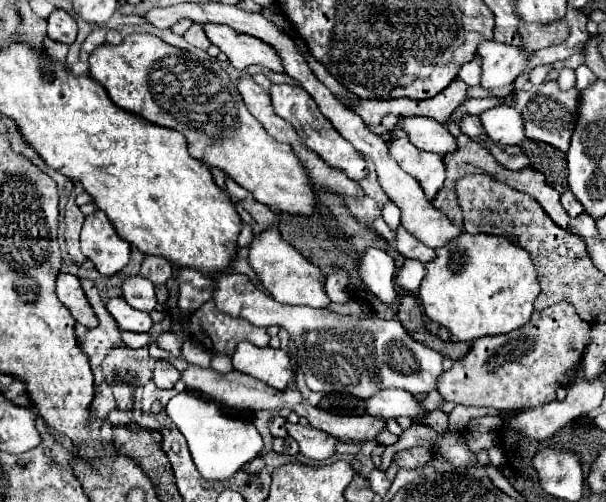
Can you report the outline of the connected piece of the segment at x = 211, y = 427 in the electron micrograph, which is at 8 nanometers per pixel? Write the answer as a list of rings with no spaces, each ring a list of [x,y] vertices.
[[[181,392],[169,400],[165,410],[179,432],[185,436],[193,464],[205,480],[231,478],[263,450],[263,438],[257,428],[251,422],[227,418],[217,410],[217,404],[213,400],[203,400],[191,392]]]

